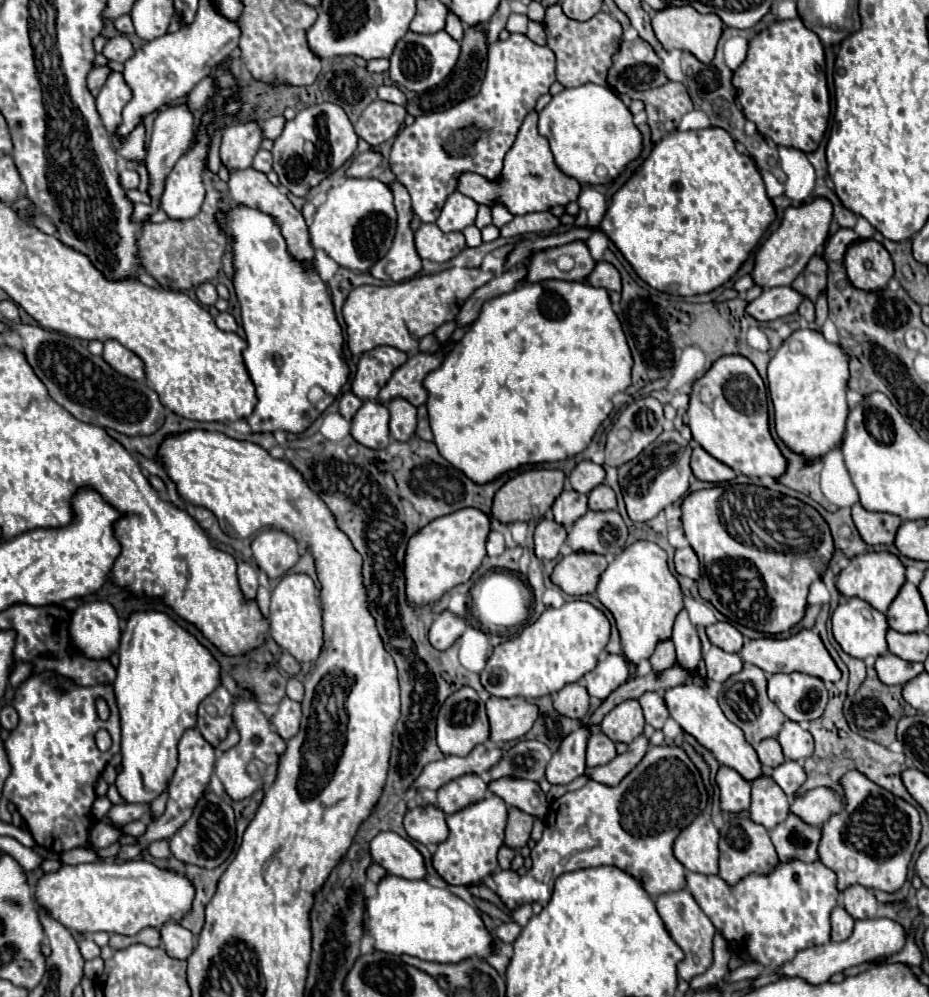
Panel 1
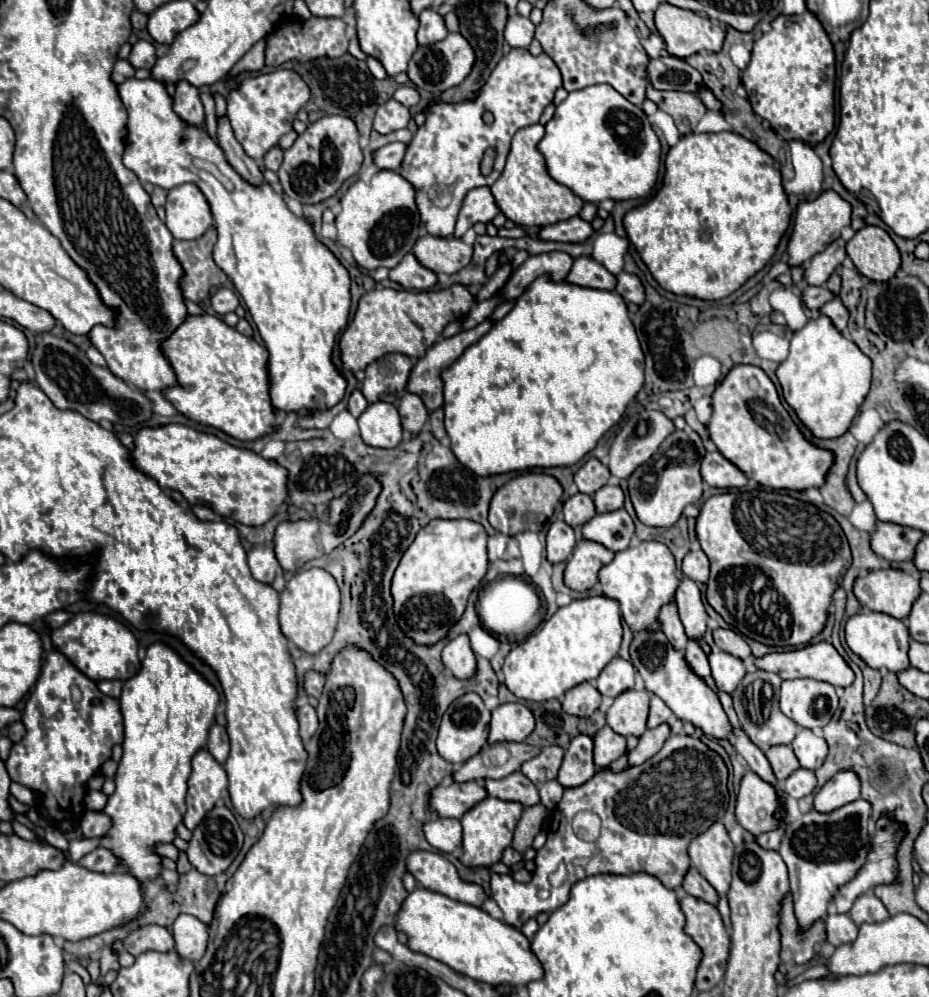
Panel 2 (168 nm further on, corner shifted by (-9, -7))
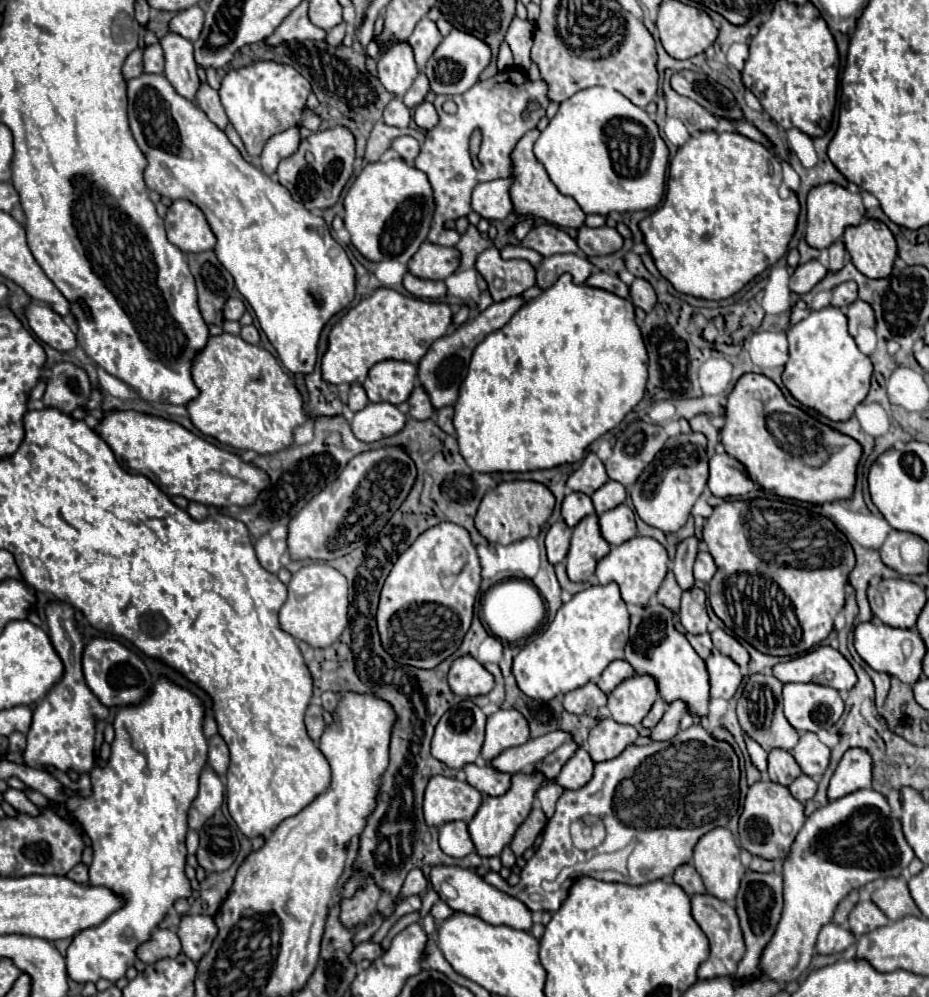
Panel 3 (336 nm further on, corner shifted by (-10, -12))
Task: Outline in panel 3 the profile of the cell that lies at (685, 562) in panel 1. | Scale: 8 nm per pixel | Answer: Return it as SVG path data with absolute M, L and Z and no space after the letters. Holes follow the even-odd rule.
M708 550L698 552L696 564L694 564L694 578L708 584L714 574L716 574L716 564L714 564L714 558L710 556L710 552Z

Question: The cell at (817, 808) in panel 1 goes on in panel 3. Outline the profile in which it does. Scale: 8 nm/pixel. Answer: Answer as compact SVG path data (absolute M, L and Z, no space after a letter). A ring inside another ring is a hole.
M848 748L828 786L828 798L836 800L852 790L872 786L872 756L864 748Z

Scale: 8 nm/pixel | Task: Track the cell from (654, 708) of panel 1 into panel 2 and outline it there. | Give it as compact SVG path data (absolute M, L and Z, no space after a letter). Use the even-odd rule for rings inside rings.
M651 695L651 709L649 709L649 721L647 725L653 729L661 723L667 723L667 719L673 715L673 711L655 695Z

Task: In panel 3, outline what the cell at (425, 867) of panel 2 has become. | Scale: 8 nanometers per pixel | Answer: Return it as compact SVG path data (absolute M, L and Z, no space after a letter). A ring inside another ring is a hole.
M434 866L430 872L430 880L438 892L440 892L440 886L444 882L450 884L458 892L456 898L446 900L446 904L458 912L476 914L478 918L482 918L484 922L488 922L492 926L510 926L510 928L526 930L526 932L532 928L532 912L528 910L526 904L522 904L520 900L516 900L516 898L500 892L498 888L490 886L484 878L480 878L472 870L464 870L464 868L456 868L456 866Z

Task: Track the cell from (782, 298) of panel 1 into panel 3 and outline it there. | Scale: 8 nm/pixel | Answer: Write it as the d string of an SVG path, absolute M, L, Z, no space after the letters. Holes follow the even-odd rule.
M842 282L840 286L834 288L834 296L832 296L832 306L840 306L842 310L846 310L854 300L858 298L858 286L856 282Z

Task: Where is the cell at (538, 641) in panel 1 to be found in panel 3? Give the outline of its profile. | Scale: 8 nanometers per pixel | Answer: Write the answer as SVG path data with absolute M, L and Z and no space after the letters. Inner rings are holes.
M616 582L588 586L586 590L574 594L570 602L560 606L548 630L538 634L514 658L512 672L520 690L530 698L550 700L558 694L576 690L590 680L598 680L612 660L624 658L628 626L628 610Z

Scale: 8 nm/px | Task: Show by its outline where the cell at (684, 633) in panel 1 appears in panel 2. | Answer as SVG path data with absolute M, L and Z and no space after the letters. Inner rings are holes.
M681 575L681 585L677 589L675 601L677 601L677 611L679 611L687 637L695 643L701 643L705 629L707 629L707 625L705 625L707 613L701 603L701 593L699 593L697 585L691 579Z

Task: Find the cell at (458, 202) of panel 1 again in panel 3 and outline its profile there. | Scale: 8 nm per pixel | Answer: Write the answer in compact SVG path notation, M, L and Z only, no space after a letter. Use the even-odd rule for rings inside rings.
M512 176L480 182L472 192L472 208L486 220L504 220L514 210L510 198L512 182Z

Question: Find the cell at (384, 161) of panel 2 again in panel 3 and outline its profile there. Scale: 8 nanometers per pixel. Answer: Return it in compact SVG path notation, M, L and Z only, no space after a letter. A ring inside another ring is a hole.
M400 136L392 142L392 148L398 152L400 158L404 158L408 164L414 164L418 152L420 152L420 142L412 136Z

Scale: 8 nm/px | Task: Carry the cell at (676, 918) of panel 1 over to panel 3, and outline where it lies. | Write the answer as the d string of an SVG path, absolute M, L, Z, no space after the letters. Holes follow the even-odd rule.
M696 894L692 896L692 916L698 922L698 926L704 930L710 942L710 956L706 962L698 968L698 978L716 978L720 974L736 974L736 966L744 956L744 938L738 924L736 908L728 902L718 900L712 894Z

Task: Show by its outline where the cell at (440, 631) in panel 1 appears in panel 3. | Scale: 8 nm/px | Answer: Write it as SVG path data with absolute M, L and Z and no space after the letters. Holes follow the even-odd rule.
M462 656L452 664L448 684L454 694L474 698L488 694L494 688L494 676L472 656Z

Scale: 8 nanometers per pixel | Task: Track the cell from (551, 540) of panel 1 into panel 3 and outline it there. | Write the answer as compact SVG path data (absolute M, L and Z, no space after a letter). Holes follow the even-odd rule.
M558 520L556 524L550 526L546 534L546 554L548 554L550 564L558 564L566 558L570 536L572 536L572 530L566 526L564 520Z

